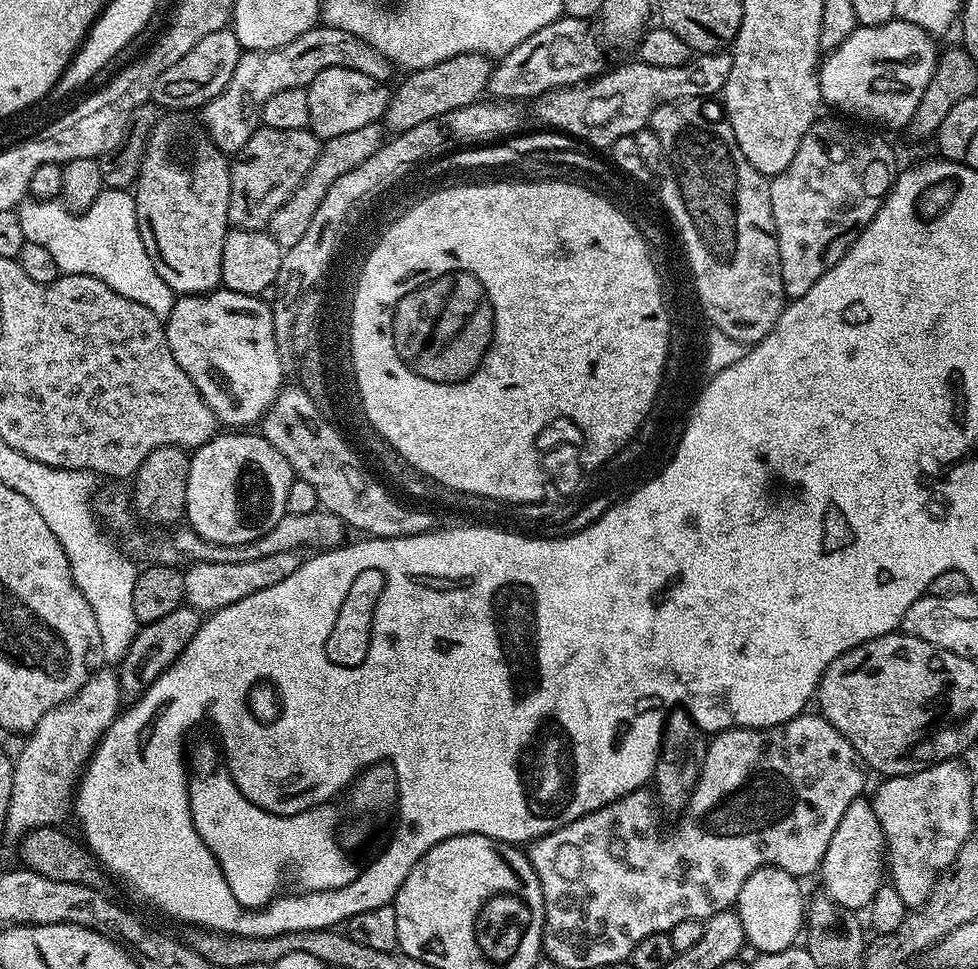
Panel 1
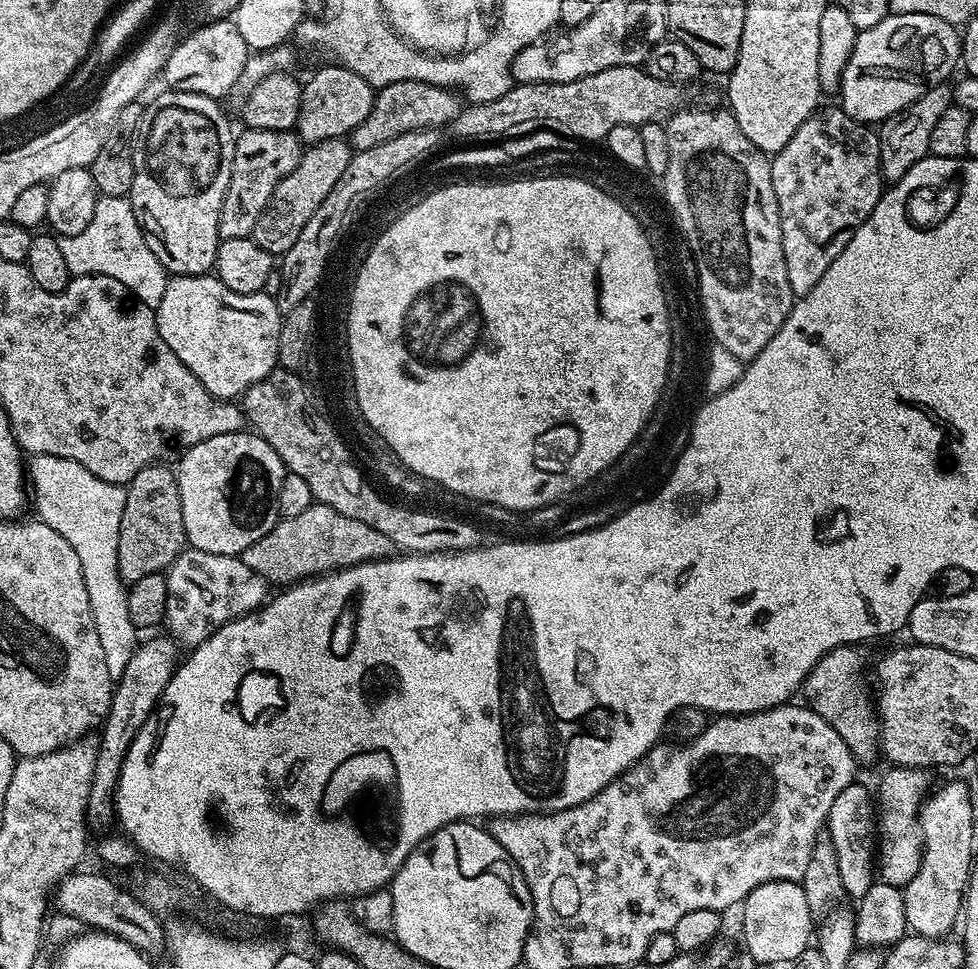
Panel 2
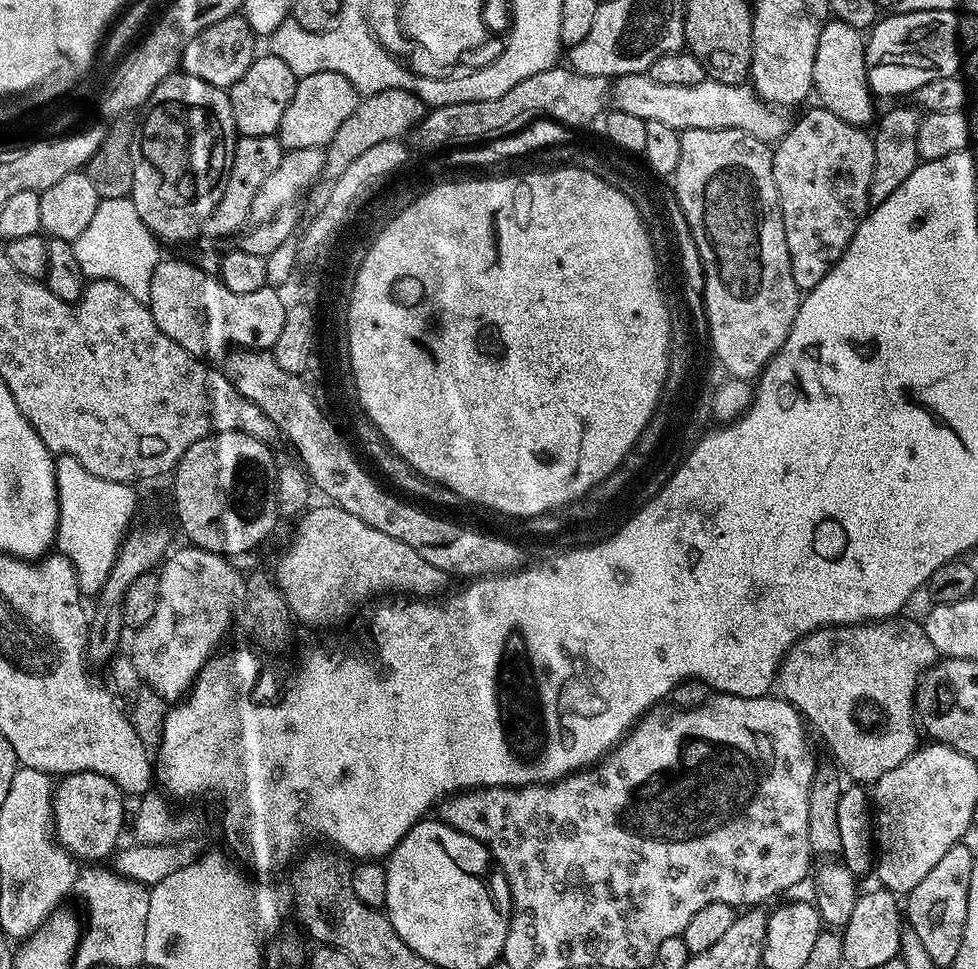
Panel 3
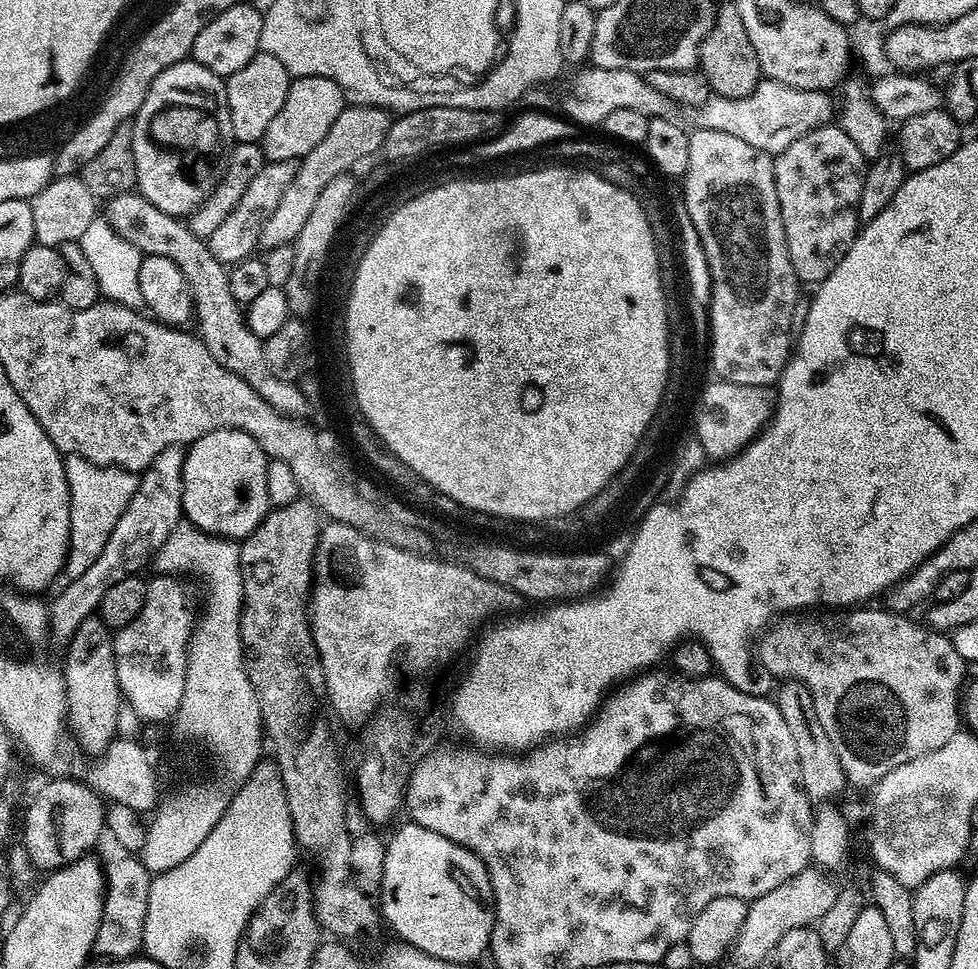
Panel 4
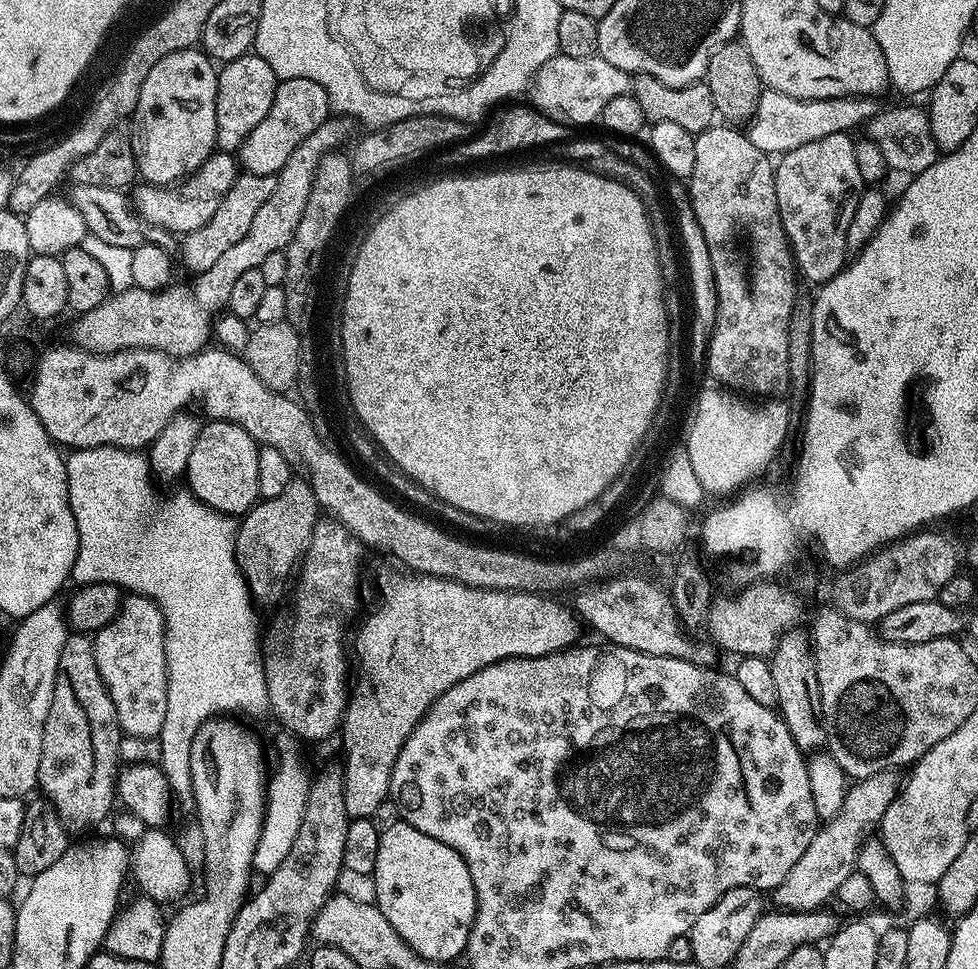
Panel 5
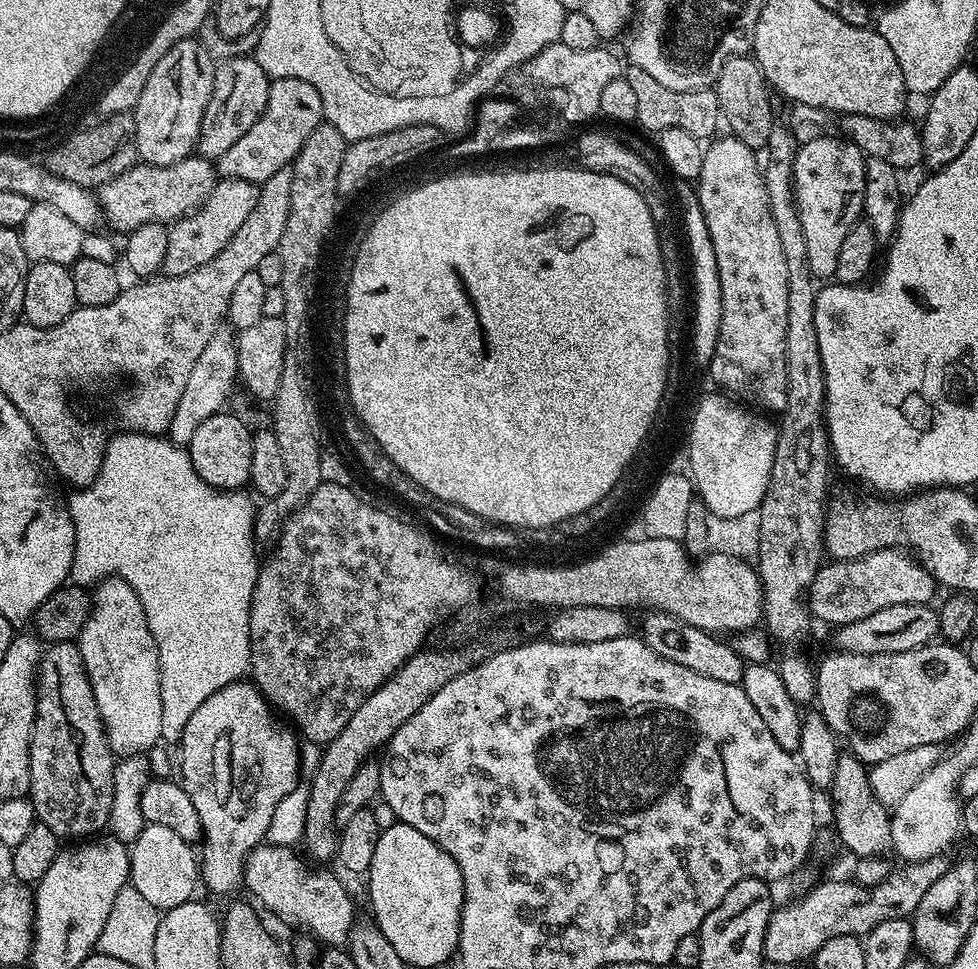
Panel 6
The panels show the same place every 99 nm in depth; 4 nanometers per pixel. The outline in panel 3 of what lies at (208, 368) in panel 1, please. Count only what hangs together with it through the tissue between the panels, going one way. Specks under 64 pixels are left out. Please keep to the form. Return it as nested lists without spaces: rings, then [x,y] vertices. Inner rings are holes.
[[[164,258],[150,278],[147,305],[166,338],[178,342],[191,356],[216,362],[230,350],[272,349],[282,334],[282,322],[286,322],[286,300],[280,295],[267,286],[250,294],[234,294],[234,290],[226,290],[219,275],[207,276],[196,264]]]

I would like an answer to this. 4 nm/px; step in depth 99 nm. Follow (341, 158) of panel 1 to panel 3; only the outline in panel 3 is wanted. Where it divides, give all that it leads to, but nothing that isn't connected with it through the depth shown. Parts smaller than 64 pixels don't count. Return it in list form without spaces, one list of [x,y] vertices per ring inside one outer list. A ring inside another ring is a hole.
[[[306,146],[306,150],[290,148],[285,151],[274,174],[266,178],[262,190],[258,190],[258,195],[254,197],[254,206],[250,206],[250,218],[246,218],[246,226],[235,237],[235,247],[246,250],[246,254],[266,257],[285,242],[286,238],[294,235],[301,223],[300,207],[304,204],[304,195],[315,186],[316,179],[324,176],[325,155],[325,149],[314,146]]]

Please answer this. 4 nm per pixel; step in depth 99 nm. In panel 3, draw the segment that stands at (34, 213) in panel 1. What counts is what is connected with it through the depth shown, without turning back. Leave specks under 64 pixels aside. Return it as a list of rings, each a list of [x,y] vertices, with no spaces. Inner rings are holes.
[[[123,196],[101,200],[98,210],[94,210],[94,218],[90,218],[86,230],[71,241],[71,246],[74,258],[78,258],[78,266],[82,266],[82,274],[89,281],[109,280],[122,286],[126,294],[134,294],[138,302],[148,303],[150,278],[154,278],[154,270],[162,259],[161,245],[146,222],[138,218],[138,210],[134,210],[131,198]]]

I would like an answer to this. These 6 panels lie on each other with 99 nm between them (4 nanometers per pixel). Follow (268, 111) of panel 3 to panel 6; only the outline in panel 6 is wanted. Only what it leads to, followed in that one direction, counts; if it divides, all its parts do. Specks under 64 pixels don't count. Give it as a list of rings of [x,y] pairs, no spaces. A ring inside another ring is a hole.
[[[241,55],[232,56],[229,60],[219,61],[216,64],[210,102],[206,106],[206,114],[202,114],[200,141],[196,143],[196,152],[213,162],[219,161],[220,156],[226,154],[226,150],[230,150],[230,146],[234,146],[234,142],[238,142],[238,138],[242,138],[242,134],[246,134],[246,130],[250,130],[250,126],[254,126],[254,122],[258,122],[258,118],[266,110],[269,74],[266,70],[262,70],[262,66],[258,66],[255,55]]]

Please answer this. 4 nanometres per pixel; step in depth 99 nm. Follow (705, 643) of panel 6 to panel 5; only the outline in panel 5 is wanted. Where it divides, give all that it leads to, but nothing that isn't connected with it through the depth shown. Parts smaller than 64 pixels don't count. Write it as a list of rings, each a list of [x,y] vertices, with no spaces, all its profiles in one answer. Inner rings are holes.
[[[600,578],[595,582],[583,585],[576,594],[574,608],[581,621],[587,627],[589,624],[594,631],[601,632],[608,639],[605,641],[609,645],[620,644],[623,648],[638,650],[642,654],[658,654],[659,656],[669,656],[670,658],[682,658],[703,668],[711,668],[717,663],[715,660],[716,655],[718,655],[718,649],[715,643],[707,642],[708,644],[703,644],[700,640],[694,641],[694,638],[680,624],[679,616],[667,591],[645,584],[641,580]]]

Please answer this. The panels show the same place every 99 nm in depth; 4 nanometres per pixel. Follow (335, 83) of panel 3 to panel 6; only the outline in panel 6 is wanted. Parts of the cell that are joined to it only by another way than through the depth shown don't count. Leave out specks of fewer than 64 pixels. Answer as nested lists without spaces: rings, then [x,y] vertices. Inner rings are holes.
[[[302,78],[273,79],[268,86],[266,110],[258,122],[254,122],[254,126],[220,156],[219,175],[229,180],[249,180],[257,186],[263,184],[278,174],[278,170],[293,163],[303,144],[323,120],[322,98],[318,98],[318,90],[314,90],[310,82],[302,82]]]

